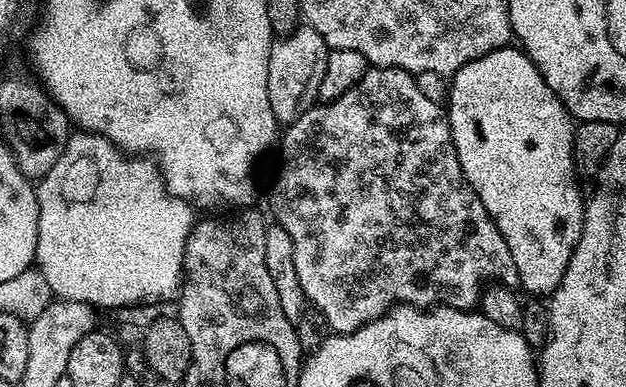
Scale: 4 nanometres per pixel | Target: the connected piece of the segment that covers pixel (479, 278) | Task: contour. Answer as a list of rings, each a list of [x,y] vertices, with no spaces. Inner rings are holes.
[[[373,66],[364,74],[362,81],[354,85],[354,89],[342,93],[342,97],[338,97],[333,103],[311,106],[297,120],[287,124],[283,128],[279,147],[280,172],[272,183],[275,222],[286,229],[286,233],[290,233],[290,241],[294,241],[294,269],[298,269],[298,281],[302,281],[305,300],[320,310],[321,317],[332,326],[333,332],[350,335],[363,323],[374,321],[379,315],[387,313],[393,304],[425,309],[439,305],[467,311],[481,302],[487,279],[496,279],[492,281],[500,285],[517,282],[518,269],[510,257],[510,249],[498,225],[488,216],[482,201],[465,182],[464,171],[456,160],[456,147],[452,144],[452,130],[445,108],[439,103],[429,101],[422,94],[422,89],[418,89],[415,78],[409,72],[400,71],[396,67]]]

